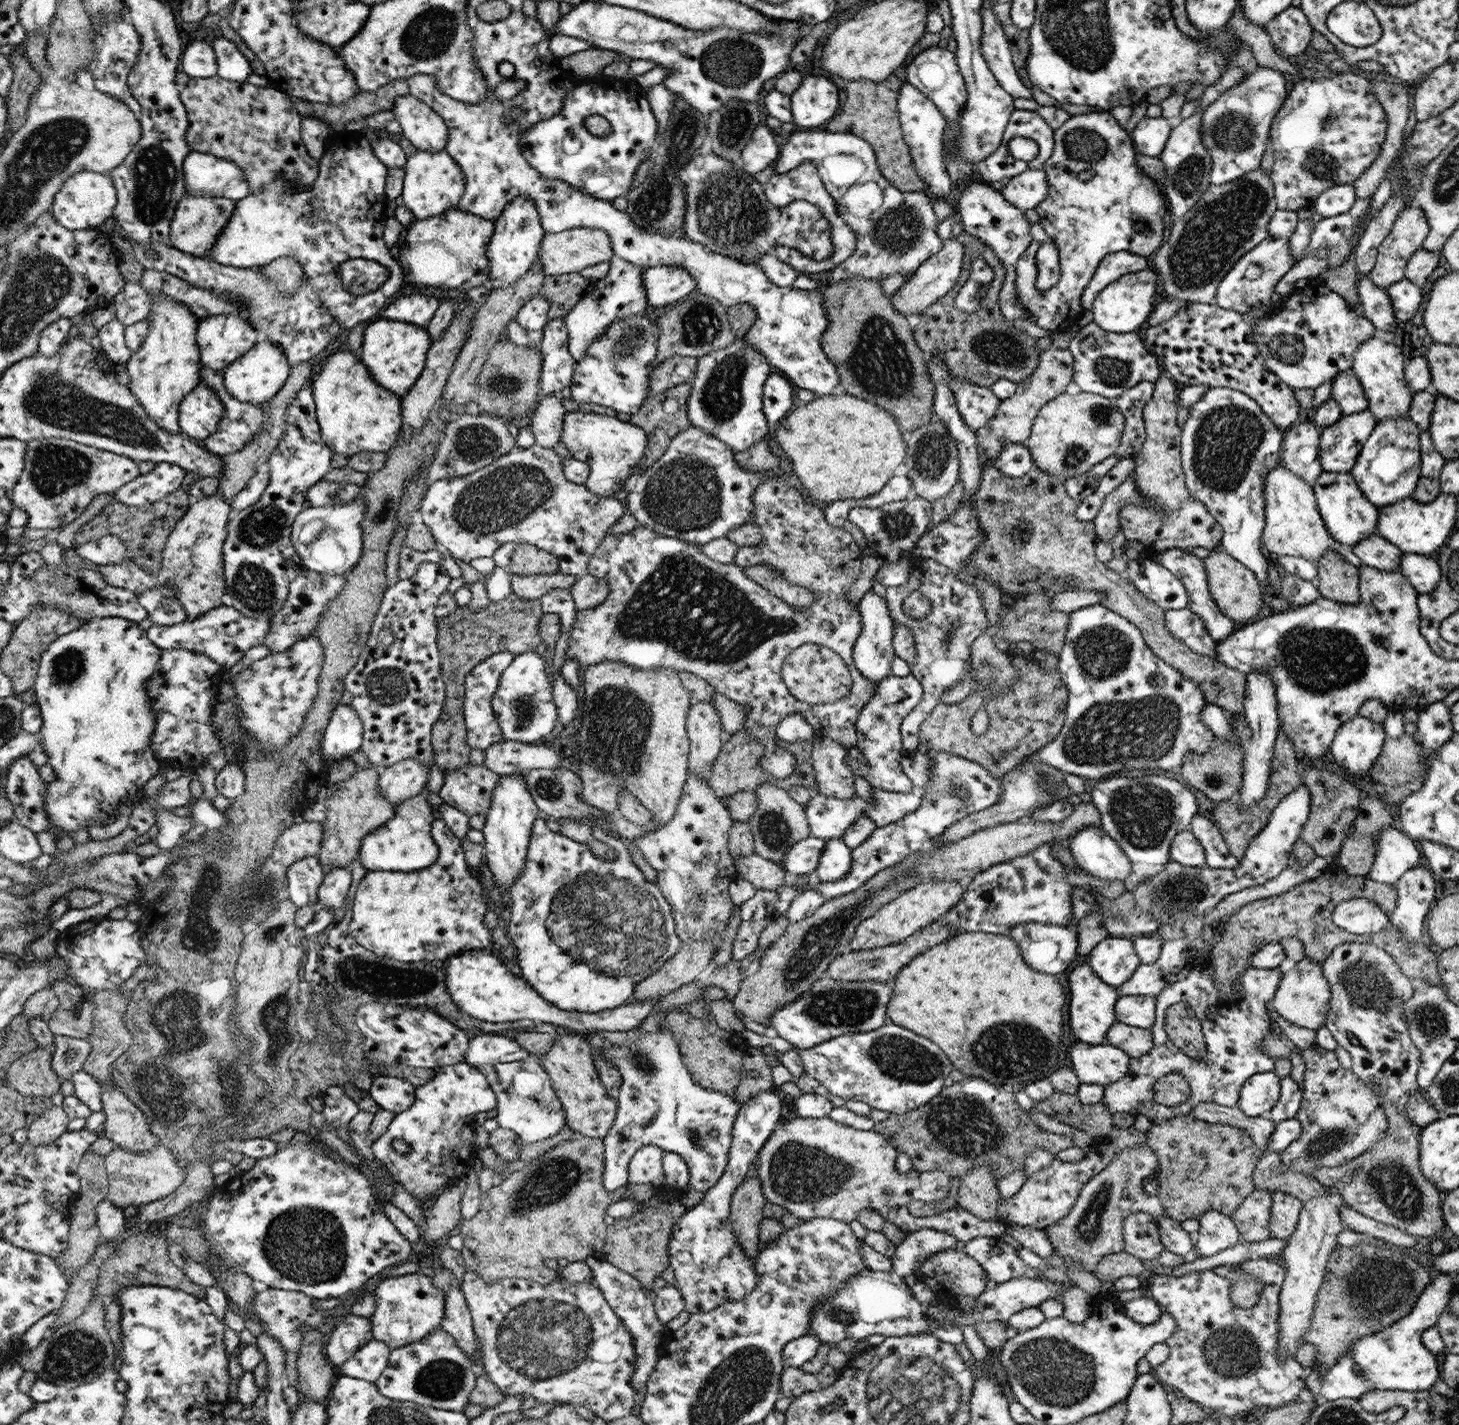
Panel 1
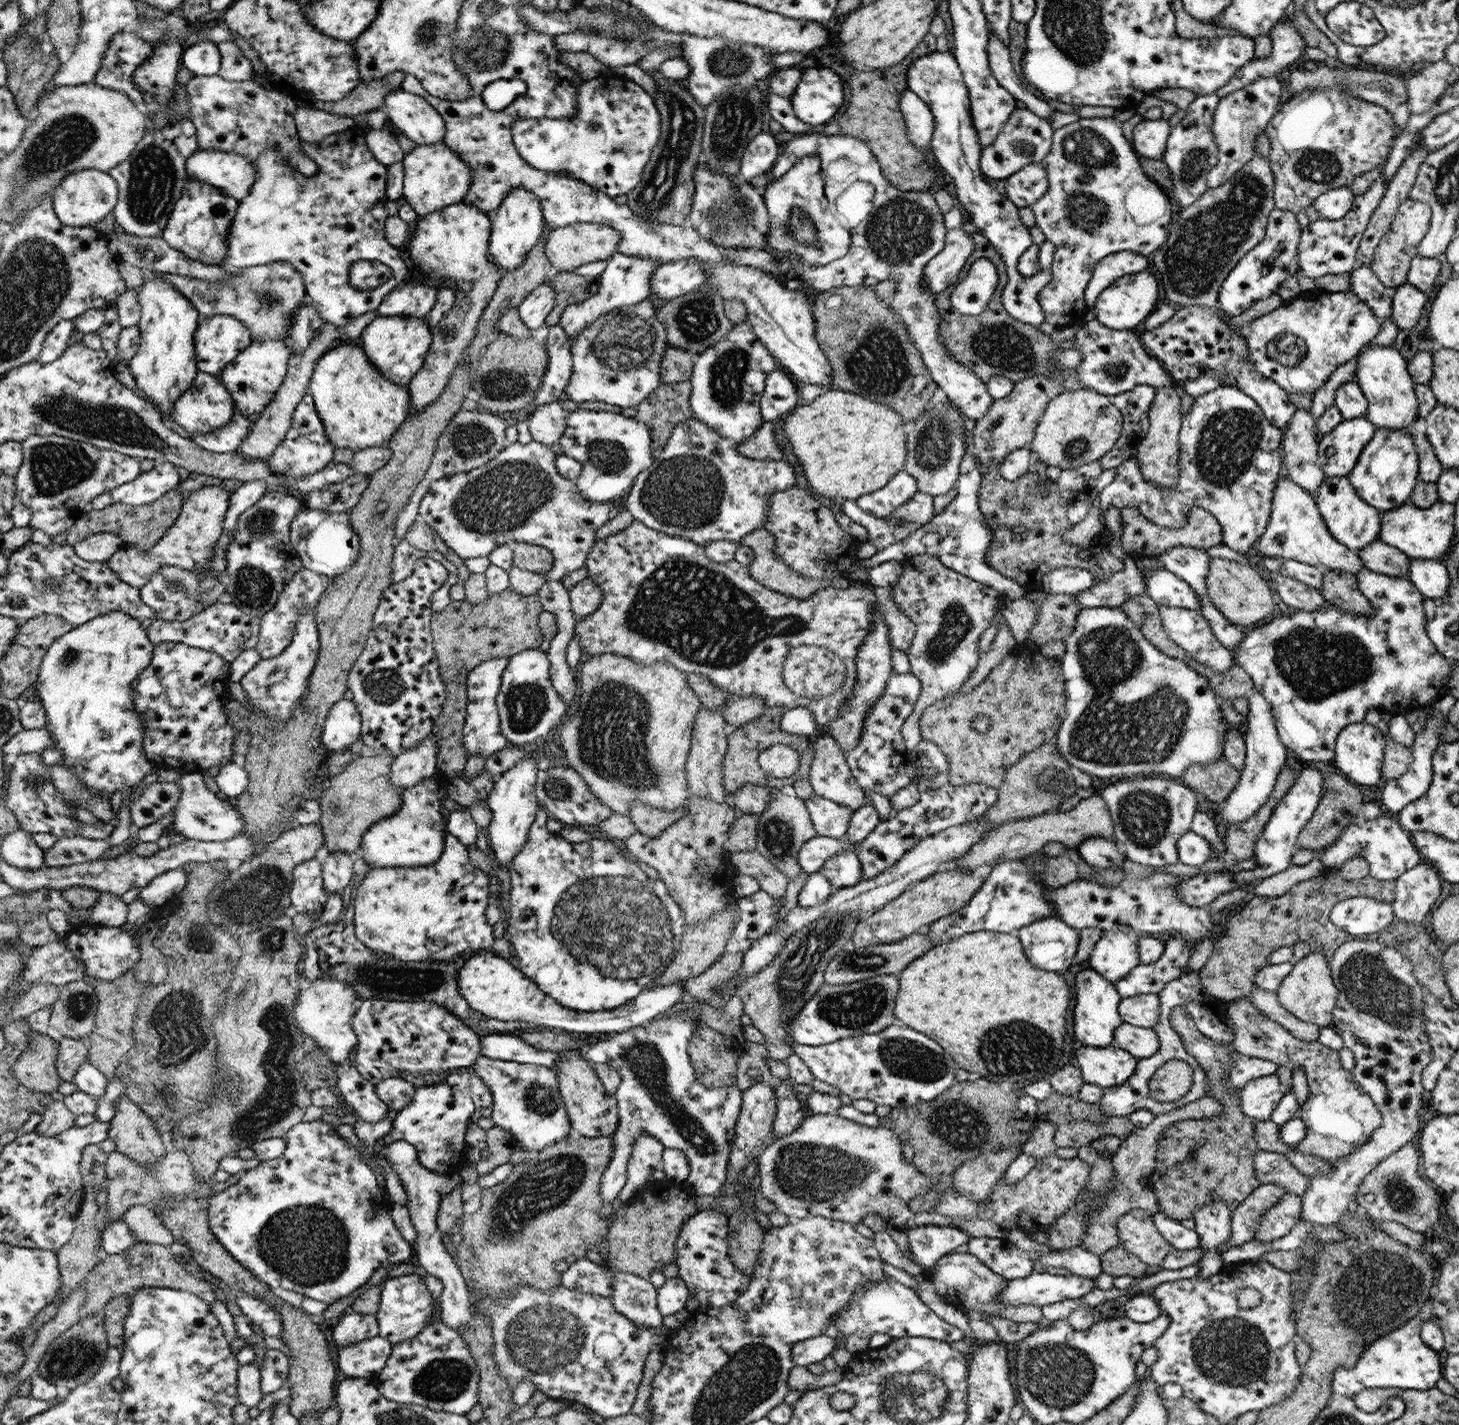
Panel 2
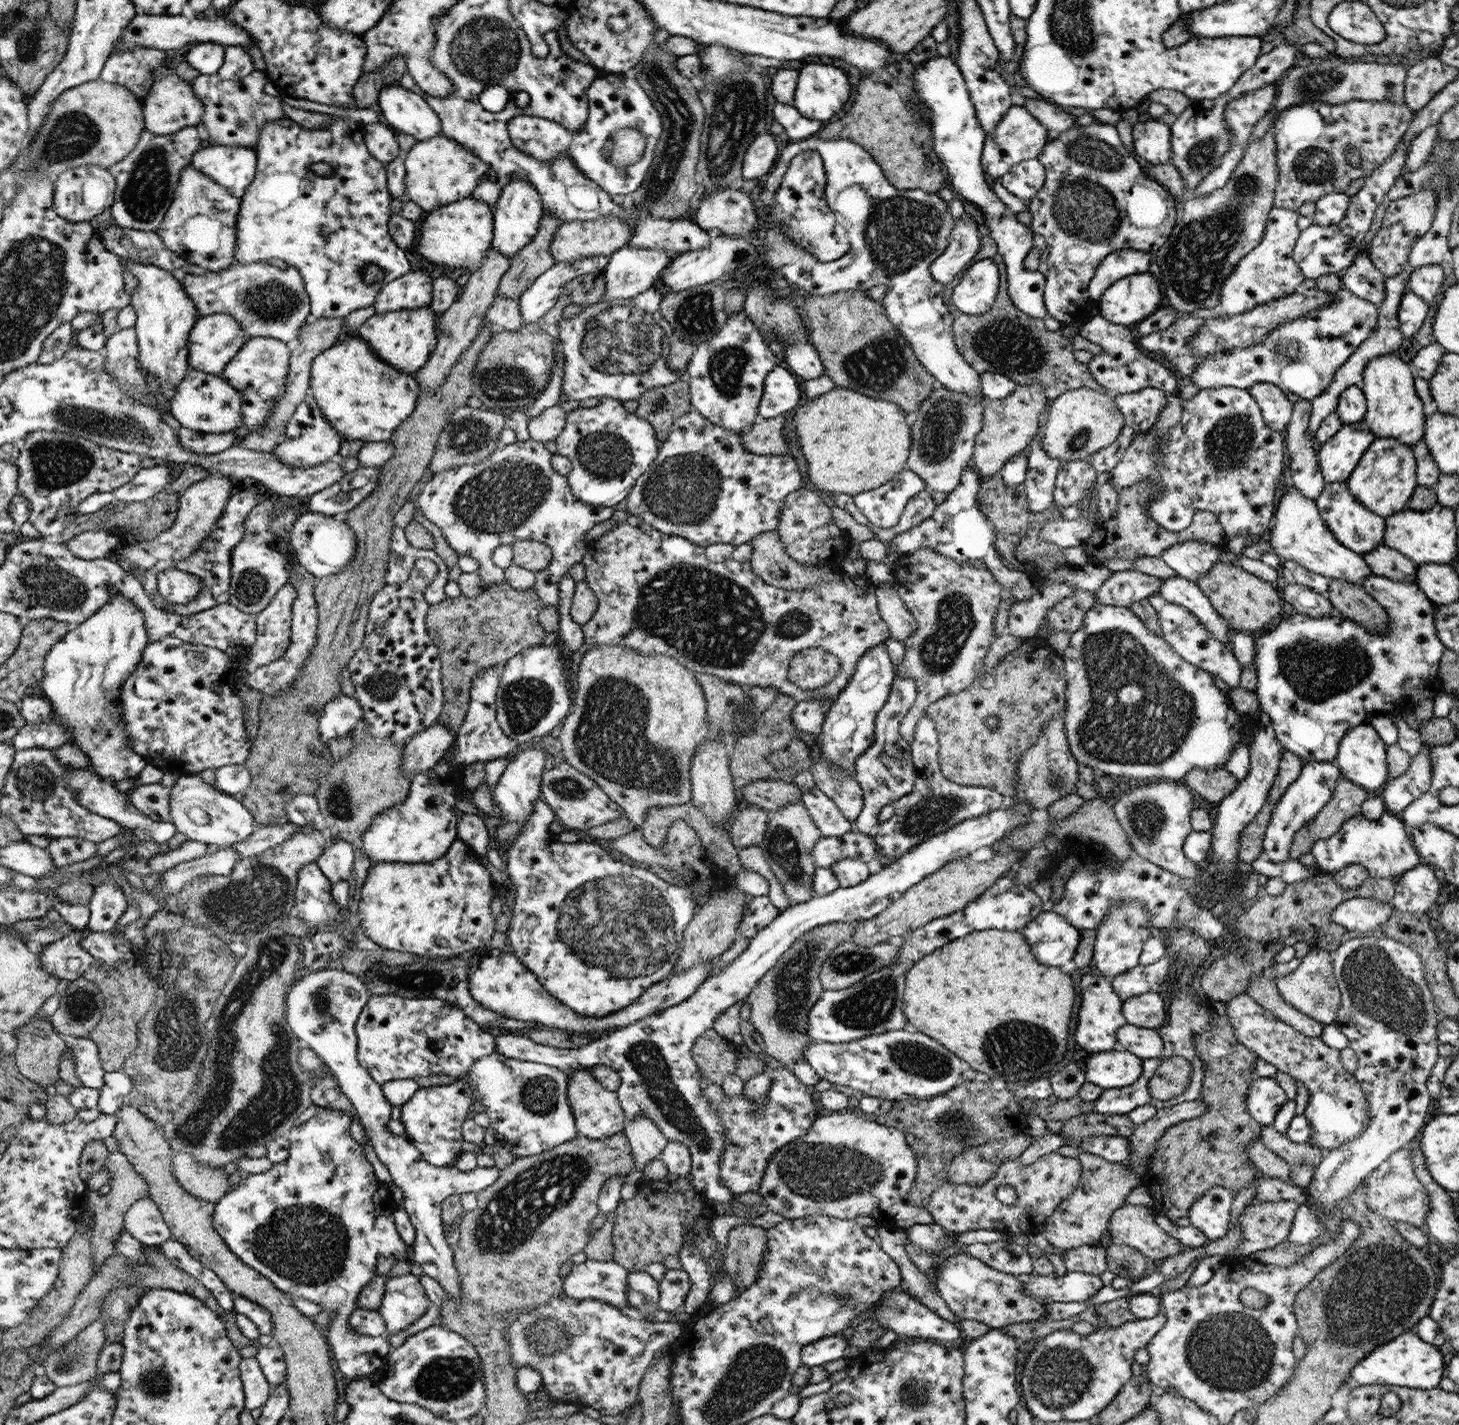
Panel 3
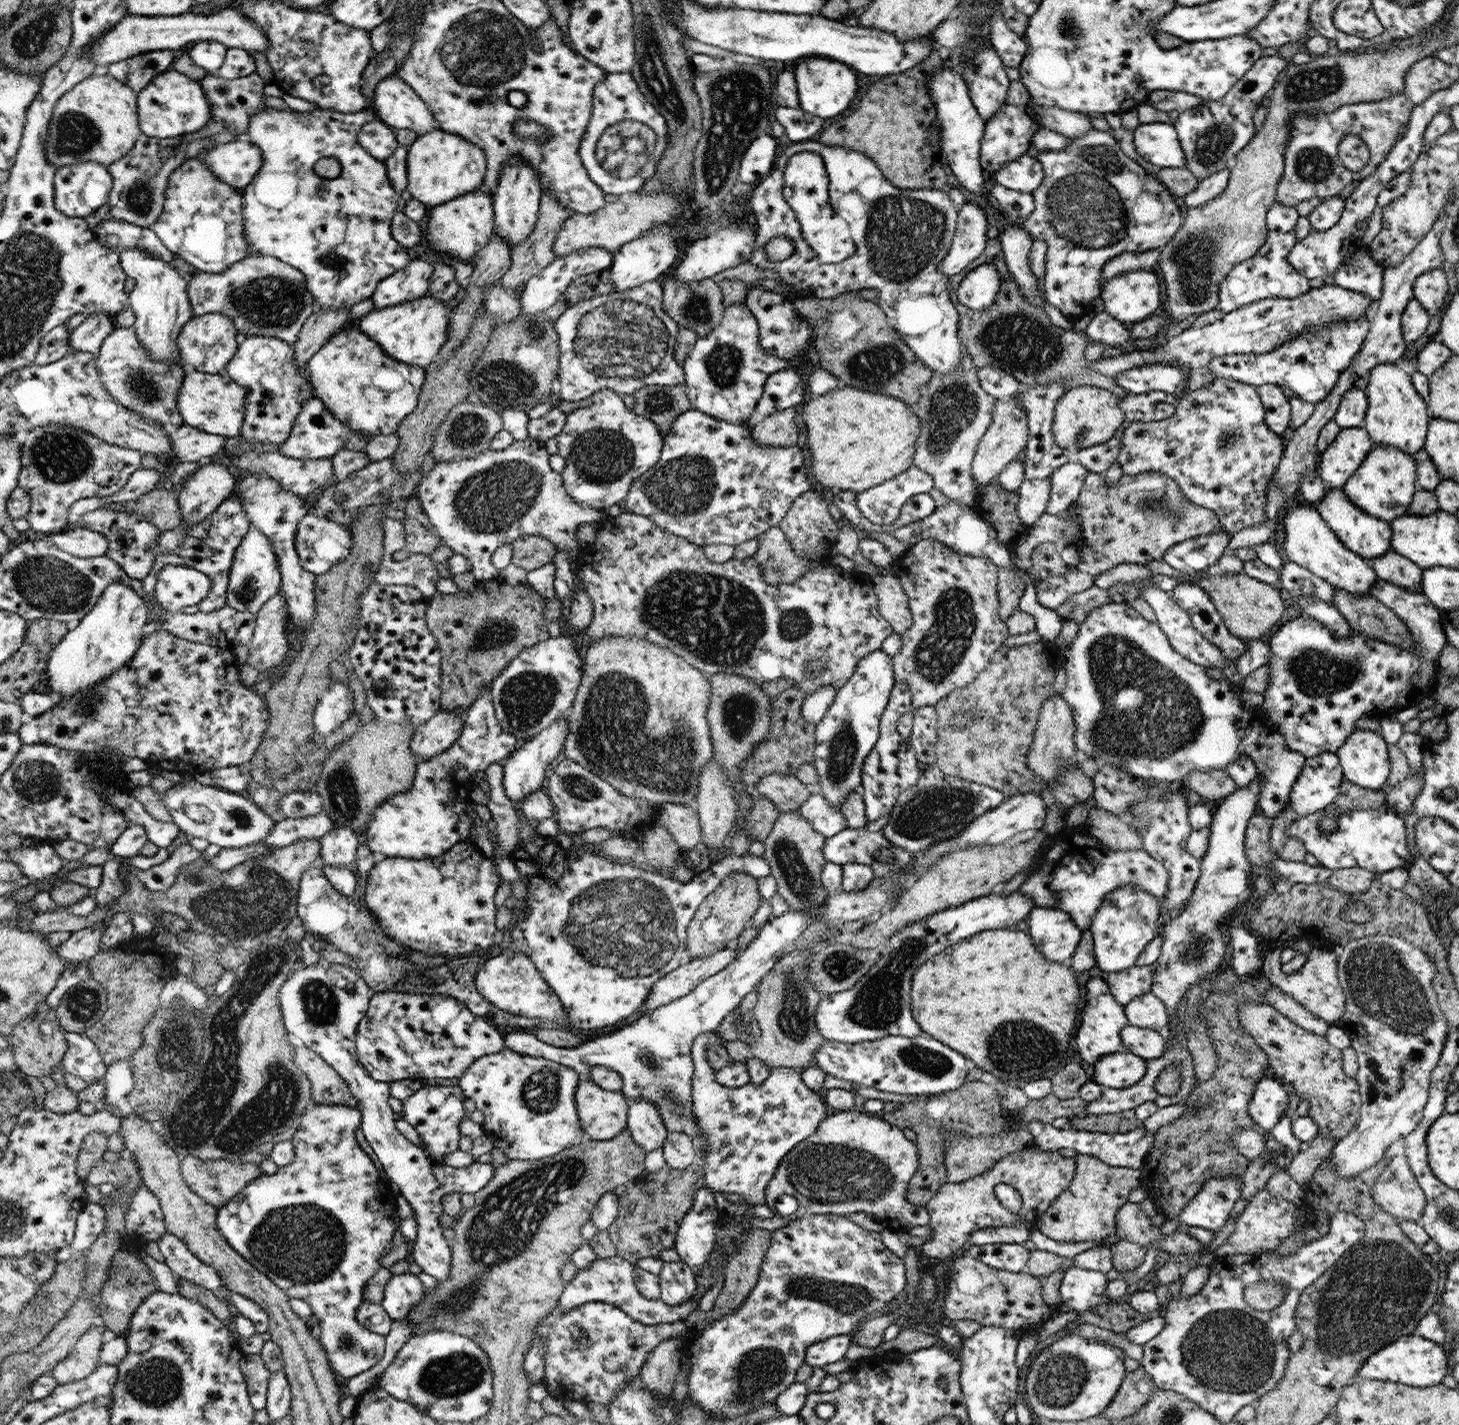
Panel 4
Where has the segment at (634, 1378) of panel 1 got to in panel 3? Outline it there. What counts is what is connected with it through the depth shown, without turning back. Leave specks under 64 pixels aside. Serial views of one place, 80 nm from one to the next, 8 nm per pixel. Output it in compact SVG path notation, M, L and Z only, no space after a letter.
M632 1271L627 1278L628 1299L632 1307L638 1310L642 1317L654 1315L658 1307L659 1282L651 1277L646 1271Z

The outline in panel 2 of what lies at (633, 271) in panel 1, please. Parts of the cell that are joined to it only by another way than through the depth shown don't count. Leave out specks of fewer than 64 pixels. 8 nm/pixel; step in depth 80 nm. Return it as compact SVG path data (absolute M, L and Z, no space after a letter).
M616 252L607 259L607 265L600 277L600 288L592 298L571 304L566 307L559 320L570 338L579 336L591 322L601 318L603 314L613 313L622 310L625 306L634 306L650 296L650 281L655 270L662 265L655 258L642 258L641 256L626 256Z

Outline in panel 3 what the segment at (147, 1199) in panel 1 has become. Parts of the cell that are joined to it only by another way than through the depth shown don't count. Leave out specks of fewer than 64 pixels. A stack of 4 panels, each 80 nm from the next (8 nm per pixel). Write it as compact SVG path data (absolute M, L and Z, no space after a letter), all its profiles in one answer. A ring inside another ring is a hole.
M120 1151L108 1153L105 1168L110 1173L109 1194L101 1197L97 1190L89 1190L88 1192L88 1202L94 1205L93 1212L95 1213L95 1225L92 1230L91 1245L94 1251L94 1272L96 1273L109 1256L115 1255L115 1240L125 1230L126 1211L137 1200L148 1198L150 1190L146 1180L134 1170L131 1162ZM174 1151L174 1164L175 1178L179 1180L180 1187L187 1190L190 1194L195 1195L196 1198L217 1203L229 1190L236 1187L236 1184L230 1185L230 1175L224 1173L224 1168L206 1167L191 1154Z

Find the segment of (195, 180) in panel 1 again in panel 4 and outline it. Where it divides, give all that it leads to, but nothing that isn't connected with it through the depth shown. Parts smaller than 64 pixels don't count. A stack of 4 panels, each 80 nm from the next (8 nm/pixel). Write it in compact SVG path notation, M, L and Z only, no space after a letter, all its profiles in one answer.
M239 138L212 148L201 158L222 182L245 192L246 187L258 176L264 154L256 144Z

